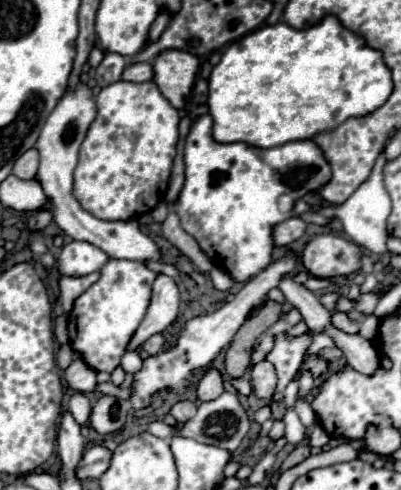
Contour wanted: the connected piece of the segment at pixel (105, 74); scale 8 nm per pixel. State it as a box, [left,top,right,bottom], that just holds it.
[96,54,126,86]

